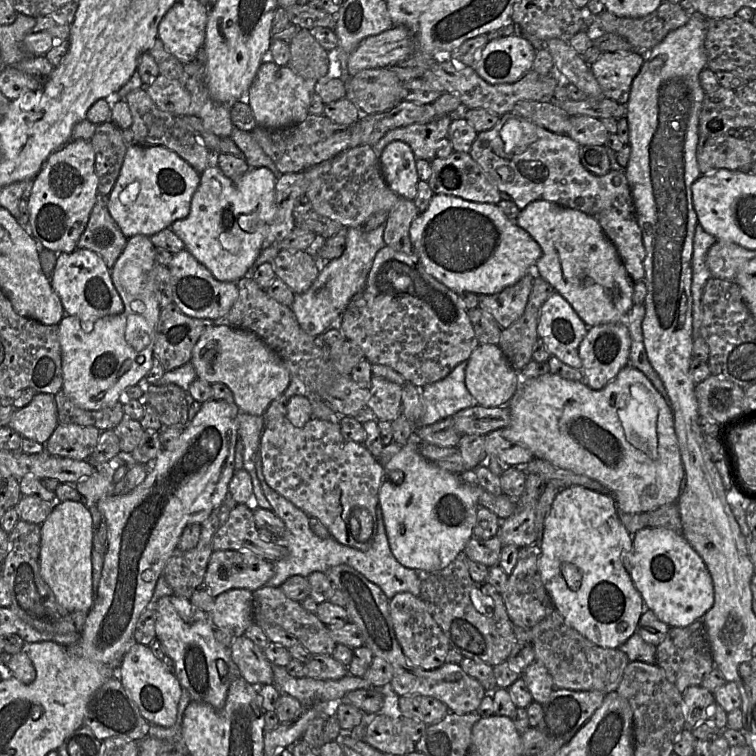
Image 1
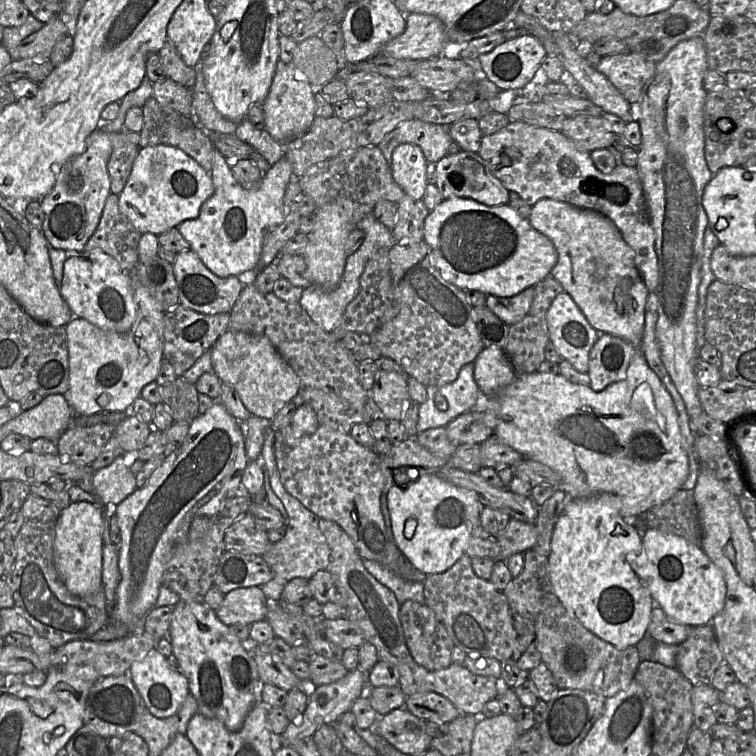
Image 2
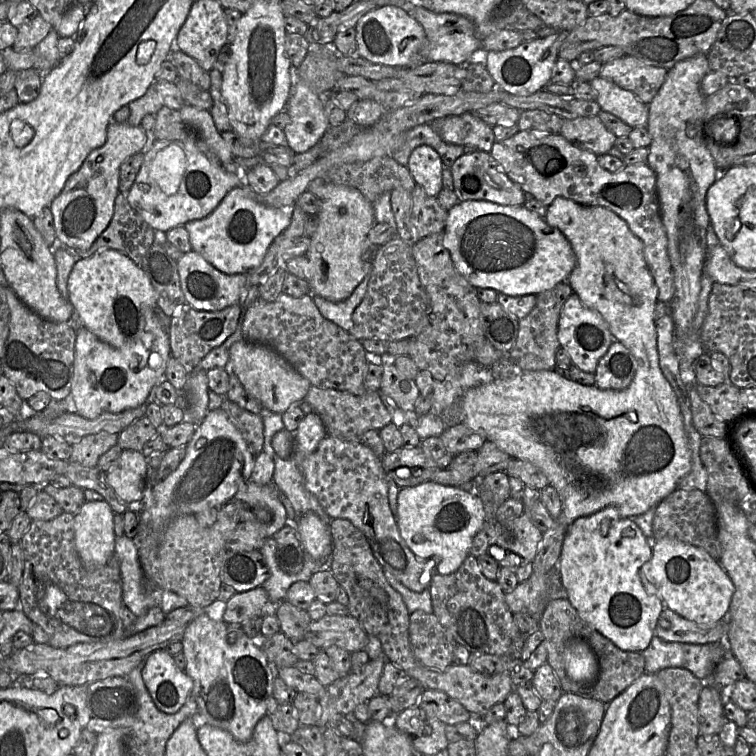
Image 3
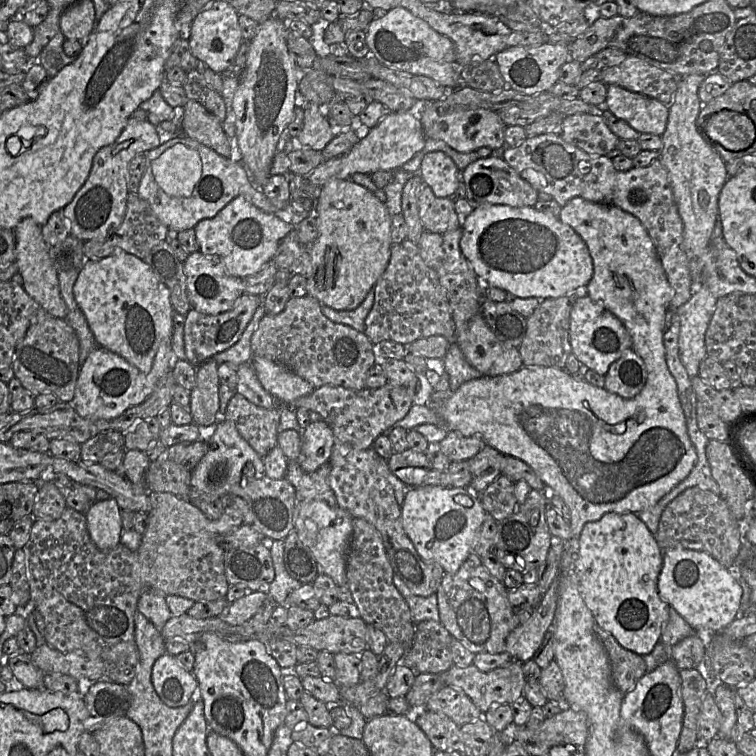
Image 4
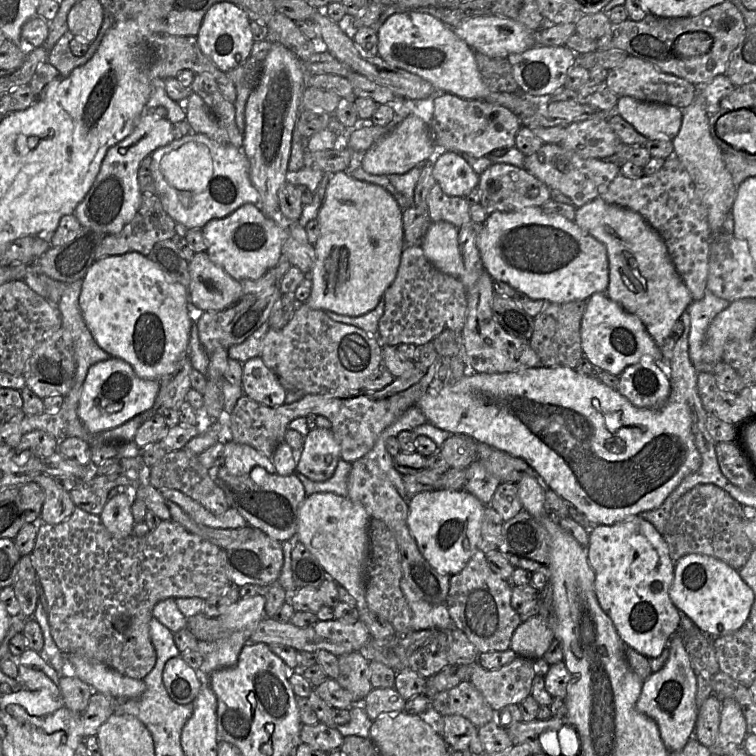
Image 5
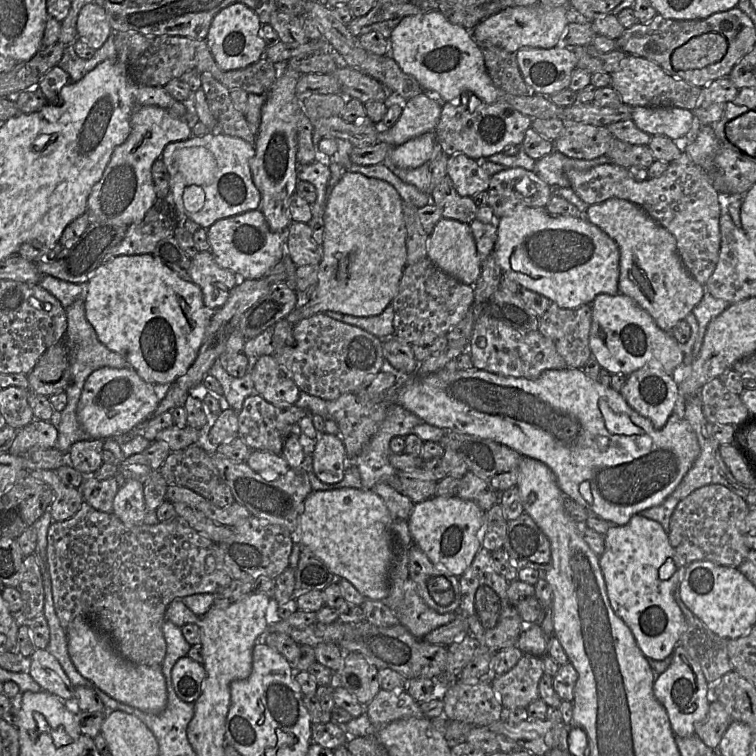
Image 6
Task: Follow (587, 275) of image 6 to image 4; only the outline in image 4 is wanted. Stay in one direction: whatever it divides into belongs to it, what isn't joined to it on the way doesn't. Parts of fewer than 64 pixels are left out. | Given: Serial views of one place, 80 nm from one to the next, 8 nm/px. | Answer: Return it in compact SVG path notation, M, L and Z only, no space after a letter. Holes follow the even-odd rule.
M482 204L474 207L473 211L465 219L462 219L460 227L462 230L459 242L460 250L484 286L500 288L506 291L507 294L520 298L537 298L543 300L547 298L558 298L572 292L582 292L593 276L593 261L583 239L570 226L562 223L558 219L558 216L547 215L535 210L534 207Z

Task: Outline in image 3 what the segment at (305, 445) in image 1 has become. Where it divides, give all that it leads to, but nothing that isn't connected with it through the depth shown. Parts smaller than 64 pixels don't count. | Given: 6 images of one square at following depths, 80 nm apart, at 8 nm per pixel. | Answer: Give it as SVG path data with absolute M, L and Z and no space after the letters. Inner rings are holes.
M327 435L310 454L294 450L289 458L303 474L305 488L312 493L331 519L349 520L367 538L372 553L384 571L394 575L414 592L428 589L435 574L434 559L419 562L399 533L388 501L388 482L382 462L360 441Z

